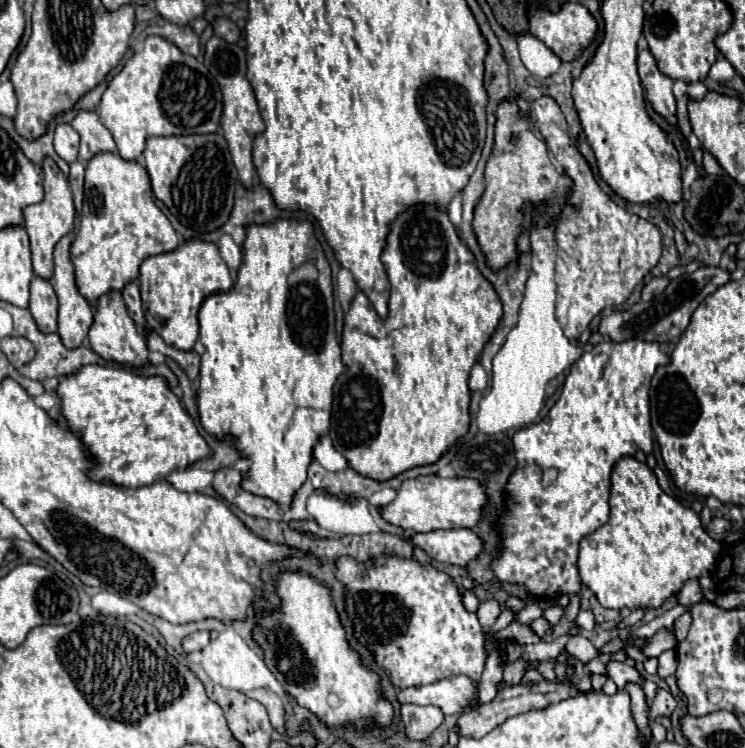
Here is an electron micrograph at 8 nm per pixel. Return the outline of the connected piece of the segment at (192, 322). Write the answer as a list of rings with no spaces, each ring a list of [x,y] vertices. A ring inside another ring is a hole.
[[[184,242],[174,252],[146,258],[140,266],[140,292],[148,326],[162,336],[164,342],[186,352],[194,348],[200,336],[198,308],[202,300],[214,292],[230,292],[230,288],[234,288],[232,272],[224,264],[218,246],[210,242]]]

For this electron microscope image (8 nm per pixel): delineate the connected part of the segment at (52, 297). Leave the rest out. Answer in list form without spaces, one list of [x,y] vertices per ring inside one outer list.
[[[34,278],[30,284],[30,308],[38,324],[38,330],[44,334],[58,332],[58,298],[54,288],[46,280]]]

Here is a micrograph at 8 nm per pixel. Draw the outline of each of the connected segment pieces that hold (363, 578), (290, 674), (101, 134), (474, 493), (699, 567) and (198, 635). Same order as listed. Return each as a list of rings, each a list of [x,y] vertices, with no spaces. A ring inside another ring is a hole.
[[[382,554],[374,562],[358,562],[356,558],[340,556],[336,560],[336,580],[346,586],[344,606],[346,616],[352,622],[354,638],[374,656],[374,662],[388,672],[392,686],[408,688],[432,684],[460,674],[468,676],[478,686],[490,650],[486,648],[486,634],[476,612],[464,608],[462,594],[452,576],[436,570],[432,564],[420,564],[416,558]]]
[[[284,572],[278,576],[276,592],[282,598],[282,608],[274,614],[262,614],[258,620],[258,626],[254,630],[256,642],[264,648],[264,660],[270,672],[278,678],[282,688],[290,692],[298,700],[300,706],[314,712],[320,720],[324,720],[328,726],[366,726],[370,722],[378,722],[380,726],[388,726],[392,720],[392,704],[386,702],[380,696],[378,688],[378,676],[370,670],[366,670],[360,664],[360,656],[348,648],[344,628],[340,624],[340,618],[332,606],[330,590],[310,578],[308,574],[300,572]]]
[[[80,112],[72,120],[72,128],[80,134],[80,158],[92,160],[100,152],[116,152],[116,142],[96,112]]]
[[[418,476],[414,480],[406,480],[400,486],[394,502],[382,508],[382,518],[394,526],[414,532],[476,528],[482,522],[484,508],[486,508],[486,488],[478,480]]]
[[[624,456],[616,462],[612,470],[612,488],[610,488],[610,518],[596,532],[588,534],[580,542],[578,554],[578,572],[582,584],[588,586],[598,602],[604,608],[614,610],[638,610],[638,608],[660,608],[672,594],[676,594],[684,582],[698,576],[714,576],[716,564],[720,560],[722,546],[712,540],[700,524],[700,518],[694,510],[678,504],[658,486],[654,472],[638,462],[632,456]]]
[[[202,630],[202,632],[194,632],[194,634],[190,634],[188,638],[184,638],[182,640],[182,648],[184,648],[184,652],[194,652],[194,650],[198,650],[198,648],[204,648],[206,644],[208,644],[208,632],[206,630]]]

